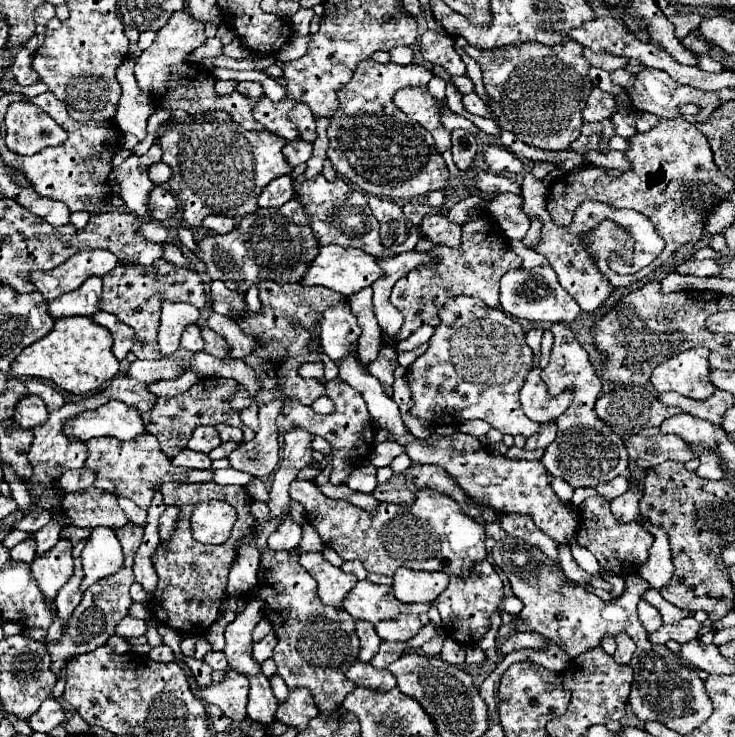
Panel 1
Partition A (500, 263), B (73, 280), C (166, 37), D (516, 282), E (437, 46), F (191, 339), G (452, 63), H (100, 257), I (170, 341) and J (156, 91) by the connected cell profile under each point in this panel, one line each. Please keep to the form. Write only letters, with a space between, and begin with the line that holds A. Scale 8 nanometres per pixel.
A
B H
C J
D
E G
F
I

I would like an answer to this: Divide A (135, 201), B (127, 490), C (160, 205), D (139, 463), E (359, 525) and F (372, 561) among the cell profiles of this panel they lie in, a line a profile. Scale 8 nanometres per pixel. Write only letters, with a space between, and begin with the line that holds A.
A
B D
C
E F

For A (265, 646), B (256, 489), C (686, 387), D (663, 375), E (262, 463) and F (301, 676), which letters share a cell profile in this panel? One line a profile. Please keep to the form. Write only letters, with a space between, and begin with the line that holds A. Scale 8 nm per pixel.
A
B
C D
E
F

